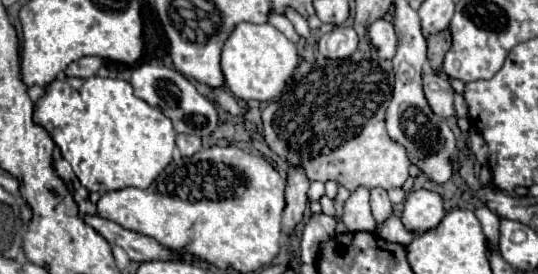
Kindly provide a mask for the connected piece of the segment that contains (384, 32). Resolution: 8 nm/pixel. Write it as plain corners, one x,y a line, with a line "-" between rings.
381,18
375,24
371,24
369,36
371,36
371,44
377,48
377,52
381,54
381,58
393,58
395,56
397,38
395,38
393,24
389,20

